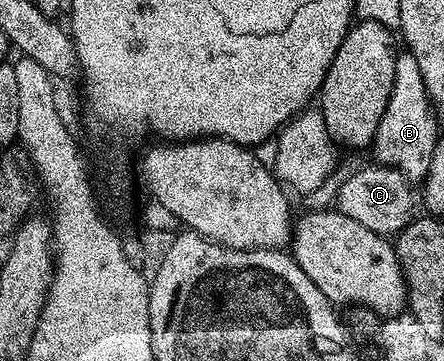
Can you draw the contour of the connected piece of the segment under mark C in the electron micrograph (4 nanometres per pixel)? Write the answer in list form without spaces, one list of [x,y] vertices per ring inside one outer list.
[[[372,165],[355,171],[349,179],[346,177],[342,181],[337,189],[336,209],[340,210],[343,216],[351,216],[351,220],[363,224],[363,228],[371,228],[371,232],[396,236],[404,226],[413,221],[413,209],[419,206],[418,195],[417,198],[413,195],[414,183],[392,166]]]

